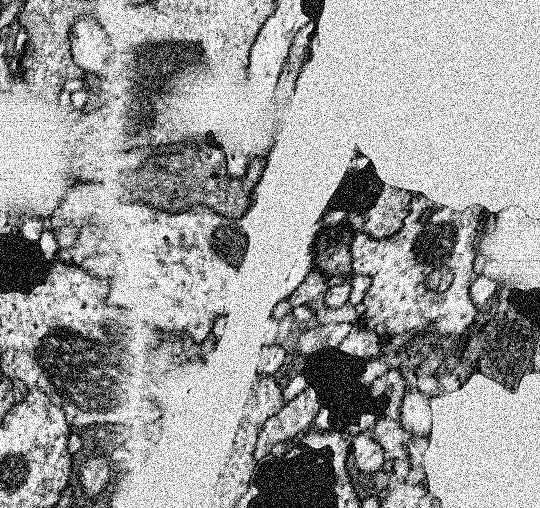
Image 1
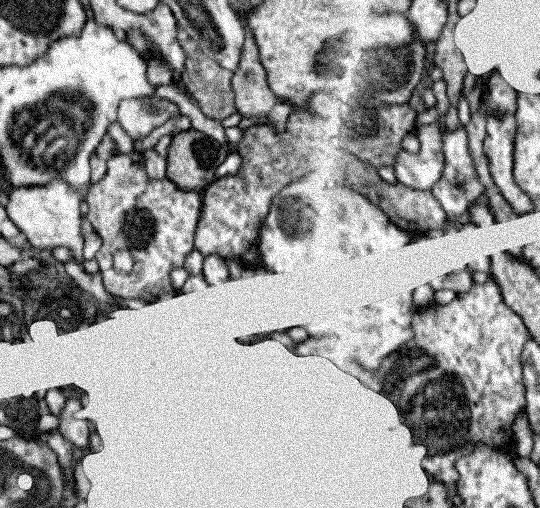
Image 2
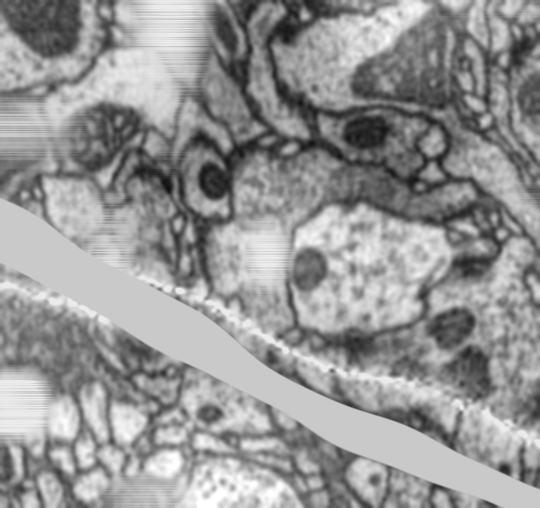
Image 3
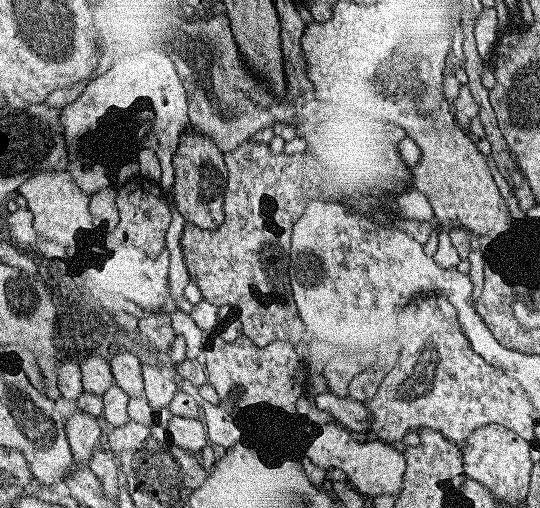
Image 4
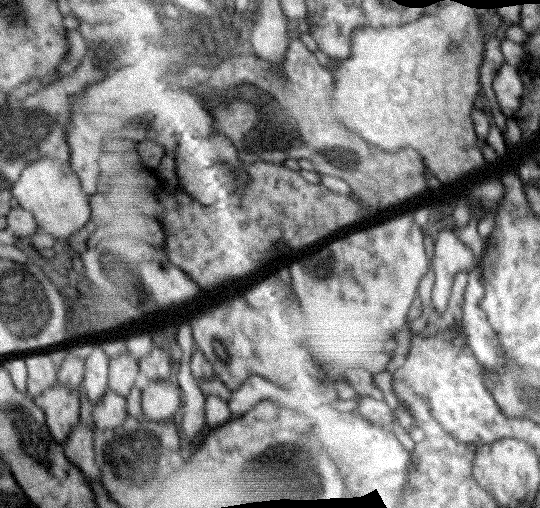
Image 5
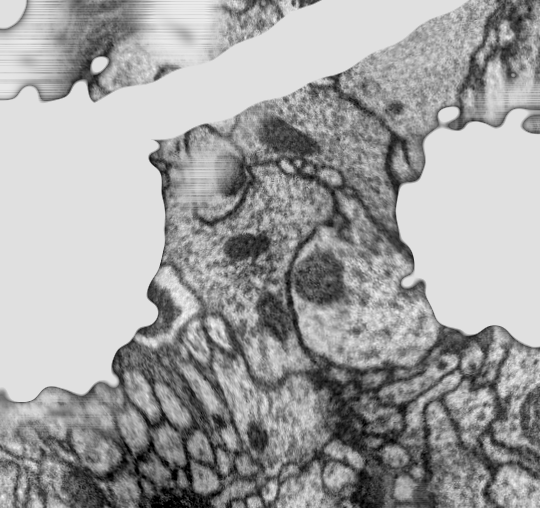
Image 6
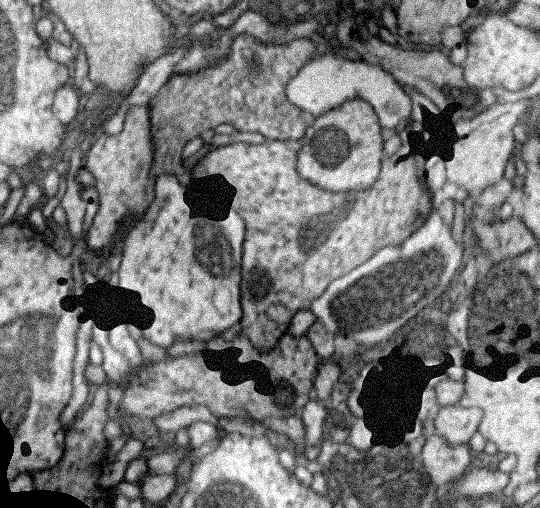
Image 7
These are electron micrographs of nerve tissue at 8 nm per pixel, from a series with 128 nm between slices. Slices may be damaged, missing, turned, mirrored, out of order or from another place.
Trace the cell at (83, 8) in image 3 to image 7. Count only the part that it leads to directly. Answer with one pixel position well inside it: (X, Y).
(503, 56)

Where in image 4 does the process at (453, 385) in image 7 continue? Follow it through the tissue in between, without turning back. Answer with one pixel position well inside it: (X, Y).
(91, 404)

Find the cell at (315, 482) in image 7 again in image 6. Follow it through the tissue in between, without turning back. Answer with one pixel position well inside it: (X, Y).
(238, 507)

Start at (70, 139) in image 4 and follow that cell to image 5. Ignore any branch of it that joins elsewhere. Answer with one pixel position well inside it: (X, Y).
(134, 104)

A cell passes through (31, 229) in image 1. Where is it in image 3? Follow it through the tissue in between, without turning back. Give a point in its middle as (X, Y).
(513, 227)

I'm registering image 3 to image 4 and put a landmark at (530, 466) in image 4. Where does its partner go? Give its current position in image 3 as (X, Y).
(521, 460)

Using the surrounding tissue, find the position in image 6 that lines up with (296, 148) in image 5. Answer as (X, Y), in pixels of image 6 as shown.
(285, 146)

